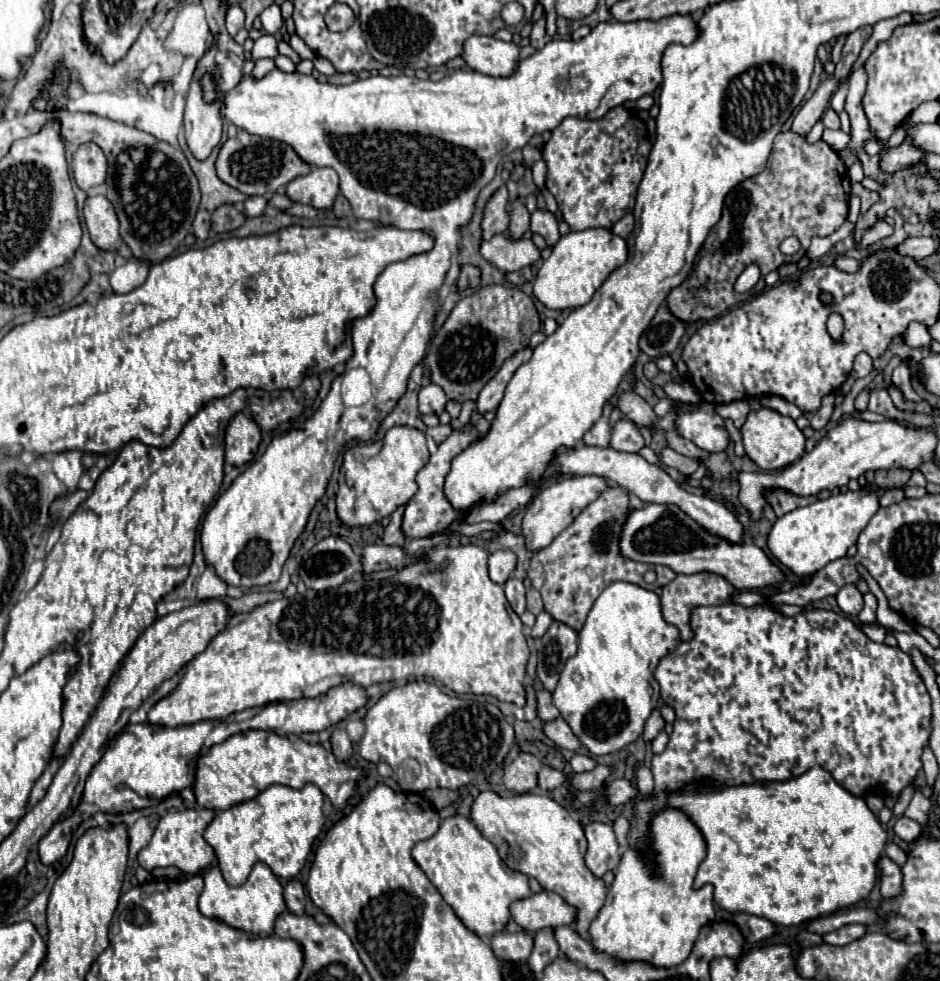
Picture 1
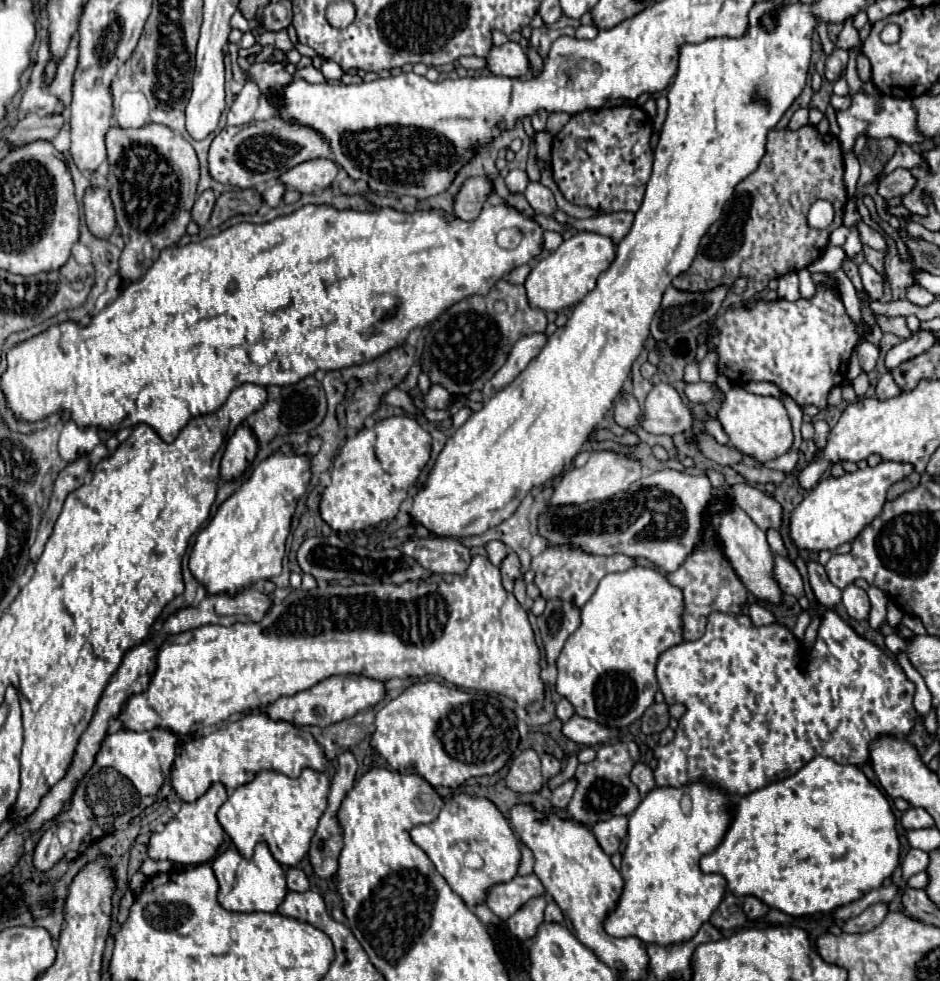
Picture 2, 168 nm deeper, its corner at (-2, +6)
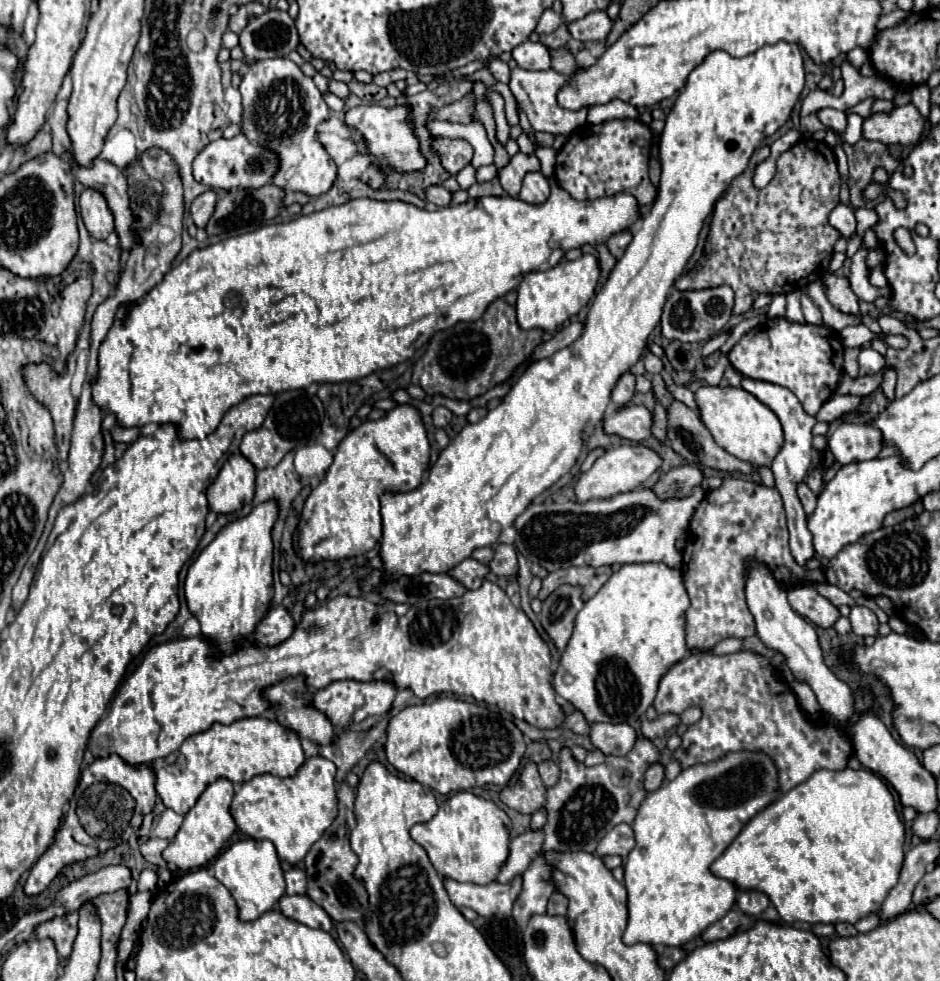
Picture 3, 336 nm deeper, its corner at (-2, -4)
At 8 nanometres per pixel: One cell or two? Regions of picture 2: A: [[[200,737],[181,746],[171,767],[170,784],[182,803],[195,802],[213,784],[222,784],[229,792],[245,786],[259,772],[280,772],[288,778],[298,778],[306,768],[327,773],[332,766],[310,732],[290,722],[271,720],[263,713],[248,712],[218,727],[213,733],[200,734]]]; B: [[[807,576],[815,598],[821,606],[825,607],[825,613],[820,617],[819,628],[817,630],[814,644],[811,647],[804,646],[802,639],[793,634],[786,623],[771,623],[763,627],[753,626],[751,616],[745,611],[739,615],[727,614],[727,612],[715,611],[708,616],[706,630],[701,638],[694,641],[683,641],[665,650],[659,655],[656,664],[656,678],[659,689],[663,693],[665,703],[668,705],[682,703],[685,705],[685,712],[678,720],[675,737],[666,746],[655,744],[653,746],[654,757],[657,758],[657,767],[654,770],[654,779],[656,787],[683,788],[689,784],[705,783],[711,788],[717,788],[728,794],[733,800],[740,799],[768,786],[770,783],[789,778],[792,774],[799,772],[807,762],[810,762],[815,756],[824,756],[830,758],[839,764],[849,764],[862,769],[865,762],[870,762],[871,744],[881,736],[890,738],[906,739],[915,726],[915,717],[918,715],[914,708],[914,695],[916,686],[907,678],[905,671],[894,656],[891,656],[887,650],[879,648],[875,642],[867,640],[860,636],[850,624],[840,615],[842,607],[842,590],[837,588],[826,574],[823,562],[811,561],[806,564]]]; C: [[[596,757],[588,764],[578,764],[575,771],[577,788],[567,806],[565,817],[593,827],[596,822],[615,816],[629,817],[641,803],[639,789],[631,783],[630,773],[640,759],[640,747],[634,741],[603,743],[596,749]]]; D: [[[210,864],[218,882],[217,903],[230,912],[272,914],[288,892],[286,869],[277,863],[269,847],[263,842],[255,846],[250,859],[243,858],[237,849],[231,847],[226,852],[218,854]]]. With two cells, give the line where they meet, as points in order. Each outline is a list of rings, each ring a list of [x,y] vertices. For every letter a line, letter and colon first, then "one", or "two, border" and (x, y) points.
A: one
B: one
C: one
D: one

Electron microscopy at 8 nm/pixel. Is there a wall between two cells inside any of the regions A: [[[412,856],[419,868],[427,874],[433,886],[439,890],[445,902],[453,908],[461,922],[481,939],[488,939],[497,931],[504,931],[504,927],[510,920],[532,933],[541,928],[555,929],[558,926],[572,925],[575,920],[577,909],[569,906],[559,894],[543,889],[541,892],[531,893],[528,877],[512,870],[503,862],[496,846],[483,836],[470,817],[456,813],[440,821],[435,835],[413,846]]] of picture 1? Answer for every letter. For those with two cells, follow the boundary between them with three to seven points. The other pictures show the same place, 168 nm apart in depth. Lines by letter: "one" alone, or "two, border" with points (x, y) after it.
A: two, border (531, 893), (525, 897), (515, 899), (508, 906), (510, 919)

